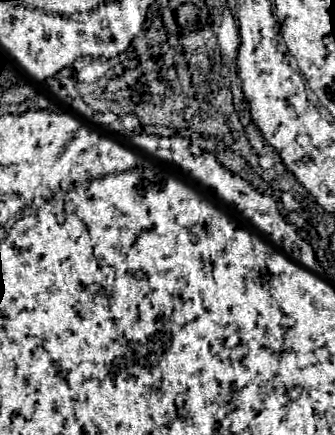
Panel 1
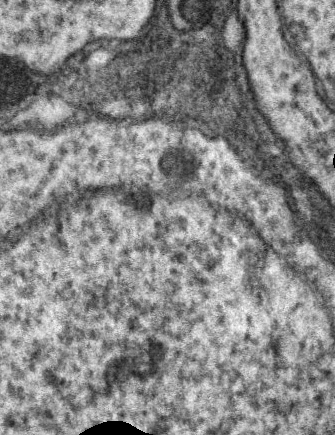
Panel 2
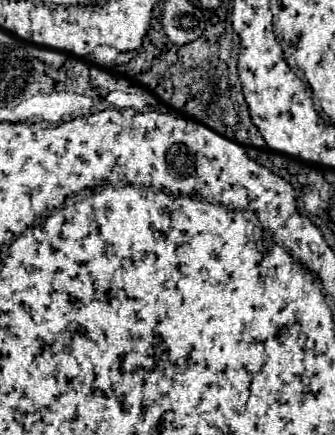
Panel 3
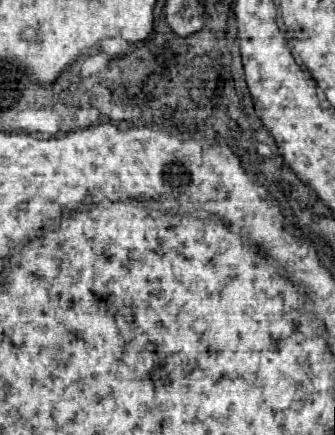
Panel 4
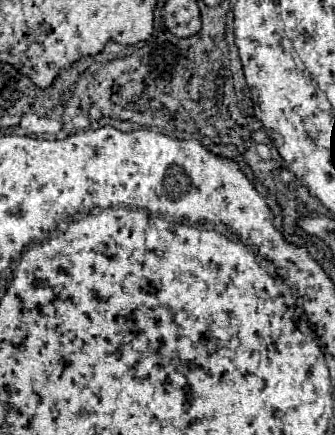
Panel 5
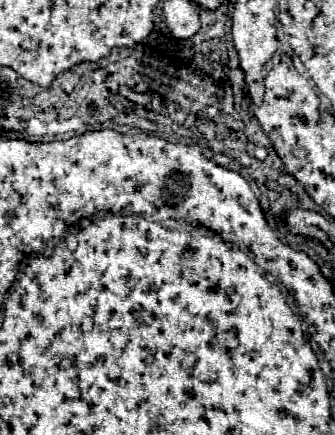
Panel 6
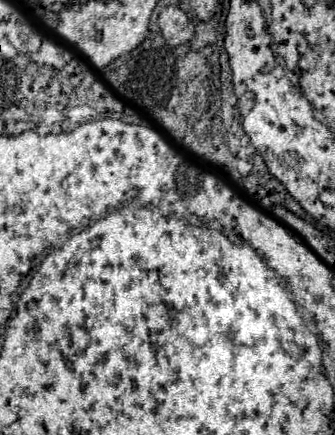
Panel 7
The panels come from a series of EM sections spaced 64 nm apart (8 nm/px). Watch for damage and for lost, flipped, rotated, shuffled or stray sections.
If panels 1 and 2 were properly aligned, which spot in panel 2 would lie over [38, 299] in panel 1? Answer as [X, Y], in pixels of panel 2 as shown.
[31, 309]

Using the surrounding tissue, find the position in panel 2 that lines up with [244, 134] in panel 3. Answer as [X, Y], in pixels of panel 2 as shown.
[248, 124]

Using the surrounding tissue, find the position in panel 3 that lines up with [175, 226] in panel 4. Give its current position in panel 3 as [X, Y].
[179, 217]

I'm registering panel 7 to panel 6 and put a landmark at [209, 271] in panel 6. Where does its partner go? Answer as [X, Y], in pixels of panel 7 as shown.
[218, 260]

